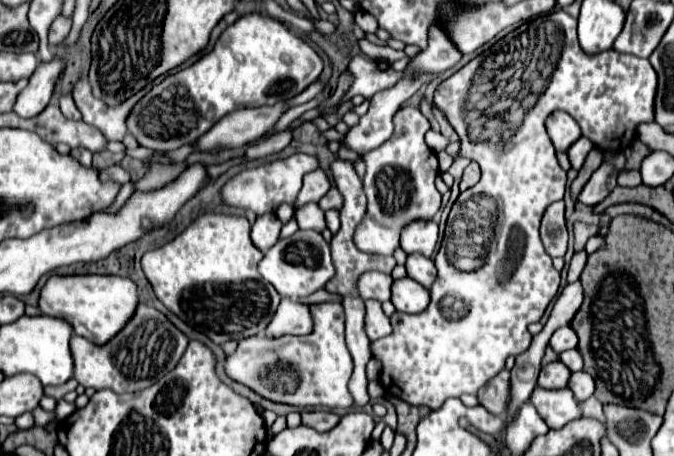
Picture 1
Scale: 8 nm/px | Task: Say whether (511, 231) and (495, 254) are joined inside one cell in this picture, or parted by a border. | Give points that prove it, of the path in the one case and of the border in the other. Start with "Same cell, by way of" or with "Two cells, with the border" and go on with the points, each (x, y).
Same cell, by way of (511, 251)

